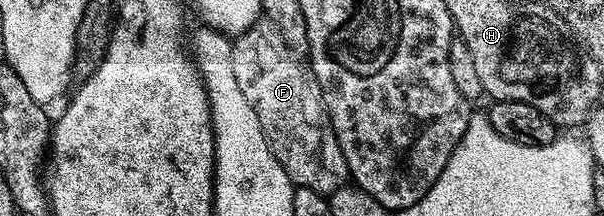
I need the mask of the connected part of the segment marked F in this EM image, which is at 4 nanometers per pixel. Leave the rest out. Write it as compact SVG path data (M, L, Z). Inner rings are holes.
M260 20L232 41L233 72L237 76L237 85L241 92L253 104L253 112L257 112L257 120L261 120L261 128L267 137L273 156L285 168L289 180L296 186L313 188L313 192L330 195L342 186L348 185L349 175L345 156L337 144L337 136L331 127L327 110L323 107L323 93L319 87L317 76L310 65L303 62L297 51L281 36L281 32L272 22Z

